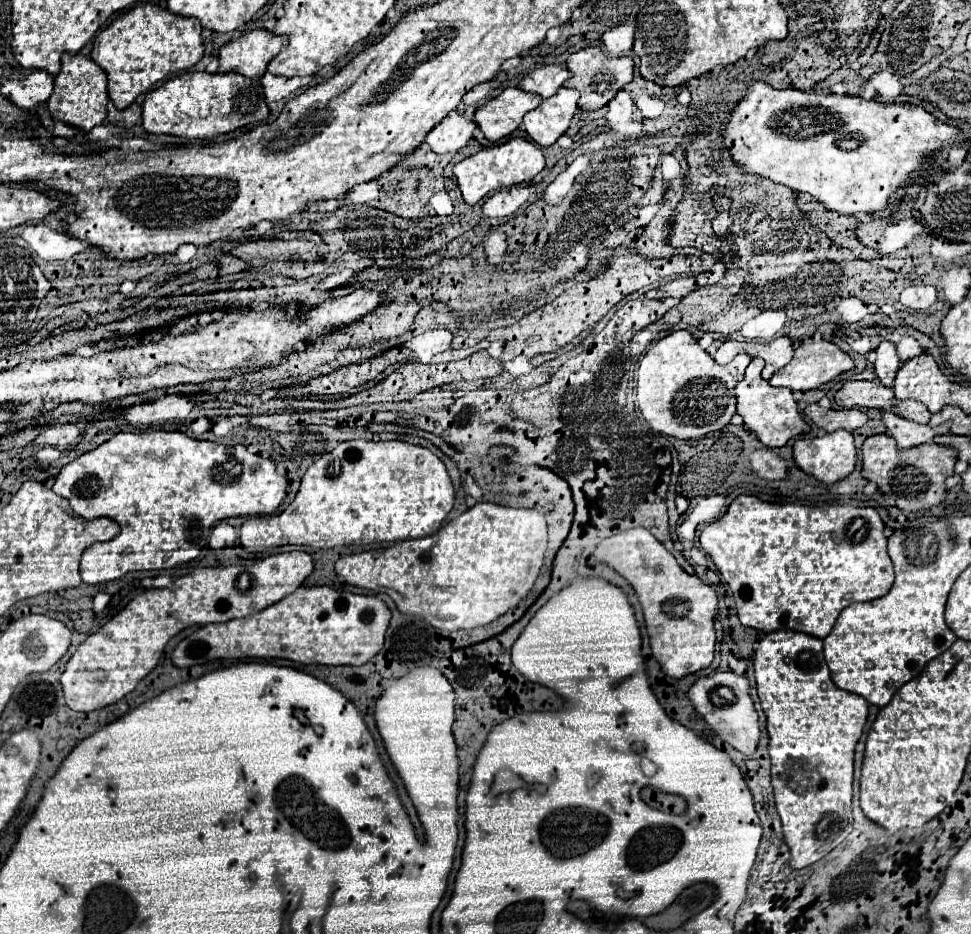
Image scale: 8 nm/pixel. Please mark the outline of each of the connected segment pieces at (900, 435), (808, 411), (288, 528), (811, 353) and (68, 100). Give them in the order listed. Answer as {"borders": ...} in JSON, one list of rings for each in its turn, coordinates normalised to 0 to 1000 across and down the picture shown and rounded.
{"borders":[[[[910,442],[910,453],[915,457],[915,466],[923,470],[927,481],[937,481],[937,479],[945,479],[950,474],[960,474],[960,470],[966,464],[978,464],[978,453],[970,453],[966,457],[945,455],[931,446],[925,446],[921,442]]],[[[832,434],[828,438],[828,444],[853,464],[857,464],[861,459],[880,461],[880,459],[888,457],[894,451],[892,442],[886,440],[886,438],[853,438],[851,440],[844,434]]],[[[354,472],[344,483],[332,487],[311,511],[305,534],[288,549],[260,554],[247,566],[247,584],[257,592],[288,584],[321,584],[340,588],[346,584],[381,584],[430,577],[453,566],[468,541],[468,521],[457,496],[433,476],[416,472]]],[[[849,363],[844,365],[828,365],[824,367],[824,372],[818,376],[816,387],[801,399],[797,399],[793,404],[793,412],[795,414],[809,414],[814,419],[834,419],[834,416],[842,416],[851,410],[855,410],[857,406],[861,406],[863,401],[875,397],[880,393],[877,384],[873,378],[869,378],[867,374],[863,374],[859,367],[853,367]]],[[[84,57],[64,59],[64,76],[56,82],[56,100],[49,106],[49,119],[56,130],[64,130],[68,134],[80,136],[84,140],[95,140],[95,136],[105,134],[109,127],[111,97],[109,97],[109,78]]]]}

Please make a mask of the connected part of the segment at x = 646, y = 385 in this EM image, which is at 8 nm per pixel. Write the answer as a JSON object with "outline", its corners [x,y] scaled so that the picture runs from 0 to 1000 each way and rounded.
{"outline":[[[694,354],[671,369],[659,389],[655,416],[659,440],[671,459],[696,470],[717,470],[742,461],[758,442],[756,414],[770,389],[770,380],[758,380],[752,389],[739,391],[709,354]]]}

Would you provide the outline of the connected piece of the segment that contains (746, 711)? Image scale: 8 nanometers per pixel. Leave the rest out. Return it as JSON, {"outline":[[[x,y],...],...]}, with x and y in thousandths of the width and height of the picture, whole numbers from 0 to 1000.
{"outline":[[[731,721],[729,725],[719,727],[711,742],[711,751],[715,753],[717,761],[725,768],[725,772],[756,802],[760,802],[766,808],[774,808],[781,800],[783,778],[781,778],[781,766],[774,753],[774,746],[770,742],[770,727],[766,723],[758,721]]]}

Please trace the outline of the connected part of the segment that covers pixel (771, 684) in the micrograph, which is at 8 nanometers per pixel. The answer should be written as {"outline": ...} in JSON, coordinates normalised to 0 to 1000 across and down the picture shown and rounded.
{"outline":[[[797,676],[789,680],[777,697],[777,723],[781,733],[781,746],[789,766],[793,787],[793,813],[795,813],[795,843],[799,853],[799,866],[807,883],[807,898],[814,907],[814,928],[828,930],[873,896],[873,883],[877,881],[877,828],[880,828],[880,800],[888,787],[894,751],[886,744],[867,740],[855,727],[853,712],[849,710],[847,686],[830,678]]]}

